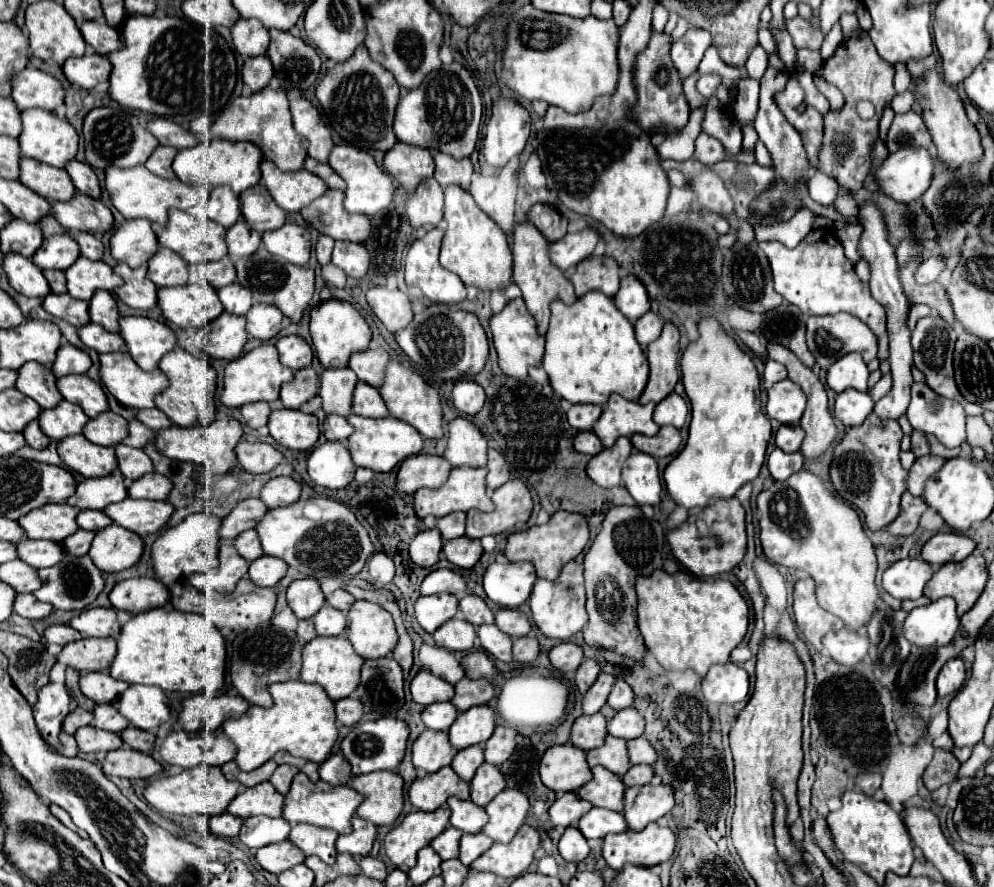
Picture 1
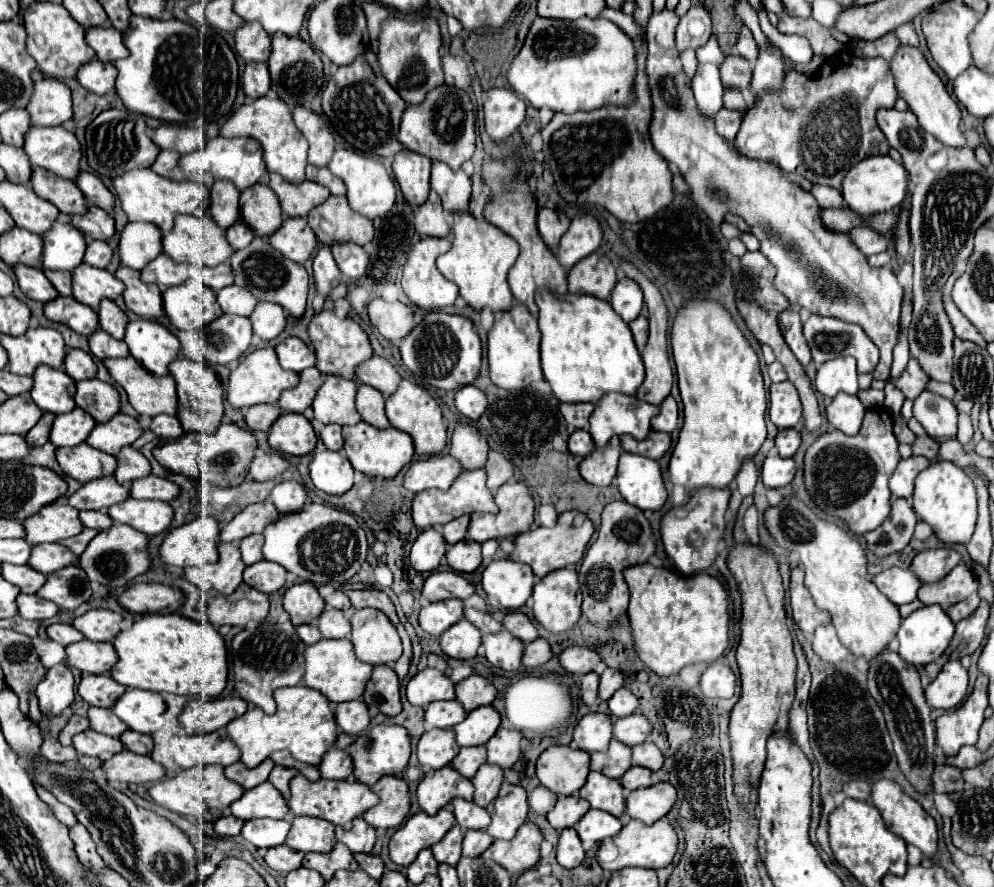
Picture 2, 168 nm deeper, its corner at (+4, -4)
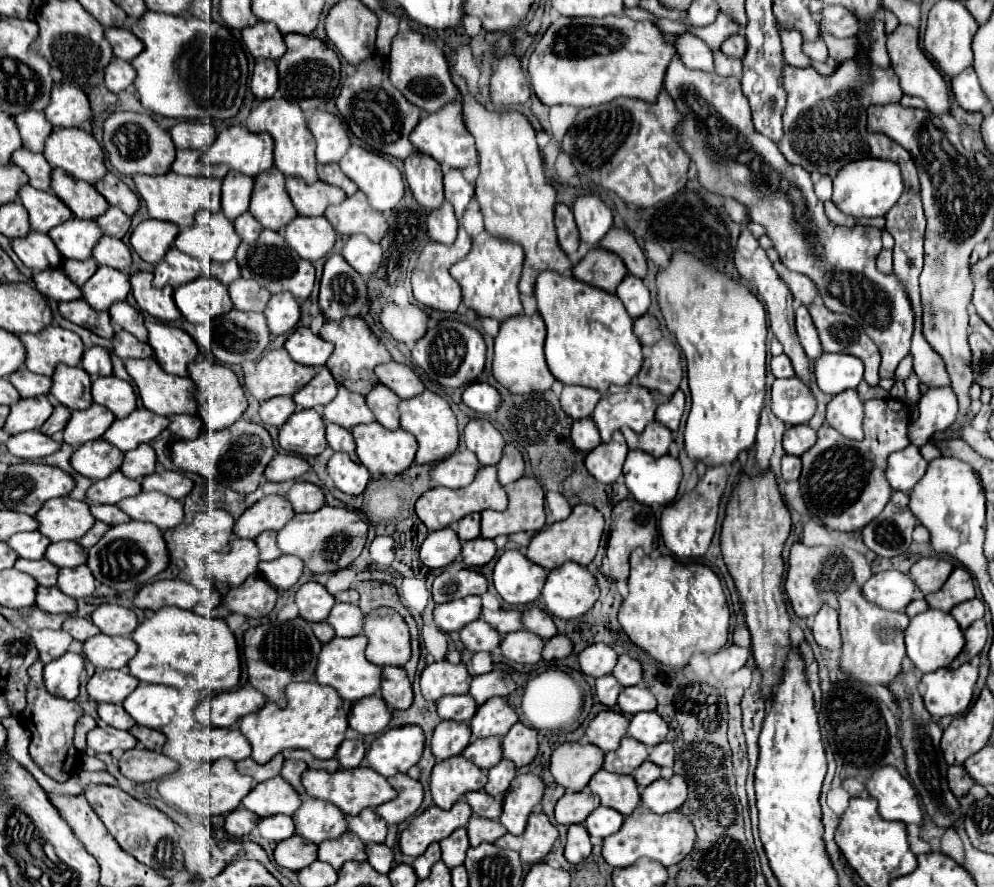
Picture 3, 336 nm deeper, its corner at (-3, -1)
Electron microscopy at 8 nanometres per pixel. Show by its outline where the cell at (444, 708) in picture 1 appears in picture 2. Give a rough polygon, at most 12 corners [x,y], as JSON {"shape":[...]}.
{"shape":[[457,700],[431,702],[425,710],[429,728],[453,728],[465,720]]}

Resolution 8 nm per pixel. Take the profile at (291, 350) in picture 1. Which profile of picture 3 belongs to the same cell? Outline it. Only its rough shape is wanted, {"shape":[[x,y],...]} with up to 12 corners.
{"shape":[[296,327],[284,349],[296,363],[322,367],[334,345]]}

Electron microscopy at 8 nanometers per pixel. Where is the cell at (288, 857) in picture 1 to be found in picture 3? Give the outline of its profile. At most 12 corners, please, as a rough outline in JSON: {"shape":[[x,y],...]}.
{"shape":[[300,835],[276,845],[280,867],[300,871],[318,857],[318,845]]}

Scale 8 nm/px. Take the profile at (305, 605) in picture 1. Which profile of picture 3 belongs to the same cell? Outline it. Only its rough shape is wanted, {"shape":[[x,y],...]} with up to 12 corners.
{"shape":[[310,581],[296,593],[300,617],[326,621],[334,597]]}

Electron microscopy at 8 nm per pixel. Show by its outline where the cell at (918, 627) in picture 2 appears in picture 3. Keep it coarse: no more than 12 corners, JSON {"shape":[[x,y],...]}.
{"shape":[[950,613],[910,619],[906,655],[922,673],[948,667],[964,647]]}

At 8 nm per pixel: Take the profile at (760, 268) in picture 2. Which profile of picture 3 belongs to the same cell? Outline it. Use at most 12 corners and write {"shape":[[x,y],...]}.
{"shape":[[774,263],[794,299],[810,305],[818,297],[816,285],[802,273]]}

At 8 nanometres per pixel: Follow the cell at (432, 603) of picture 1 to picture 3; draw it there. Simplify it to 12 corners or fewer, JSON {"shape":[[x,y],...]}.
{"shape":[[480,597],[436,605],[442,631],[460,631],[482,613]]}

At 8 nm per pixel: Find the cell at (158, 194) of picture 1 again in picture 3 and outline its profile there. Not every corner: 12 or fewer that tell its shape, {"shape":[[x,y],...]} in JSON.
{"shape":[[136,175],[152,219],[192,225],[218,179]]}

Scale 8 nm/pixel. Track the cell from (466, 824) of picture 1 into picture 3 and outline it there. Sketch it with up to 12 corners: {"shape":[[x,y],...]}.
{"shape":[[486,791],[464,795],[472,811],[486,819],[498,819],[502,801]]}

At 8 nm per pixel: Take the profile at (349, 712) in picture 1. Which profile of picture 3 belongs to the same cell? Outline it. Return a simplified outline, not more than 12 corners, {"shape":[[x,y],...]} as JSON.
{"shape":[[378,695],[356,701],[348,715],[360,735],[384,731],[392,711]]}

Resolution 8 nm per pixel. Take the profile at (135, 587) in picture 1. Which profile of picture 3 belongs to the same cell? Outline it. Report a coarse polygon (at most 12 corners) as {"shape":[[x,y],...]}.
{"shape":[[182,579],[154,581],[138,591],[136,607],[194,609],[198,589]]}

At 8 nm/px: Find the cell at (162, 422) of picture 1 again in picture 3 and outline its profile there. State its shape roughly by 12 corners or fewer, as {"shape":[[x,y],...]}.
{"shape":[[174,415],[170,431],[178,439],[196,439],[204,427],[198,415]]}

